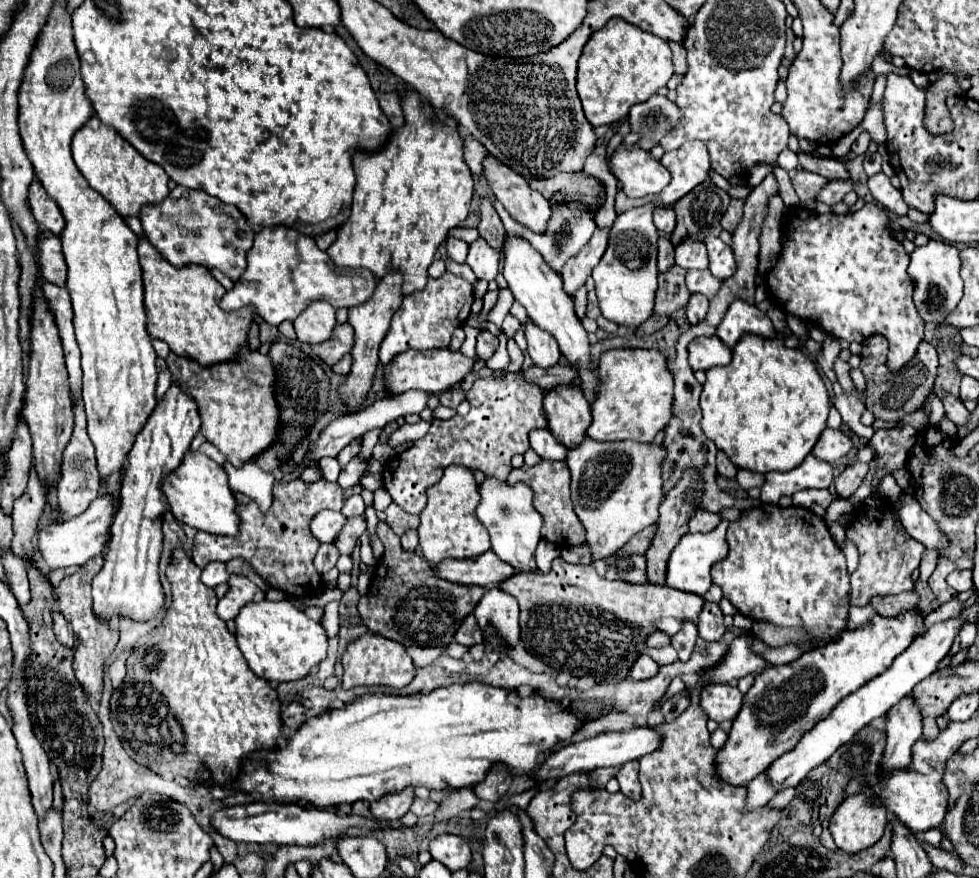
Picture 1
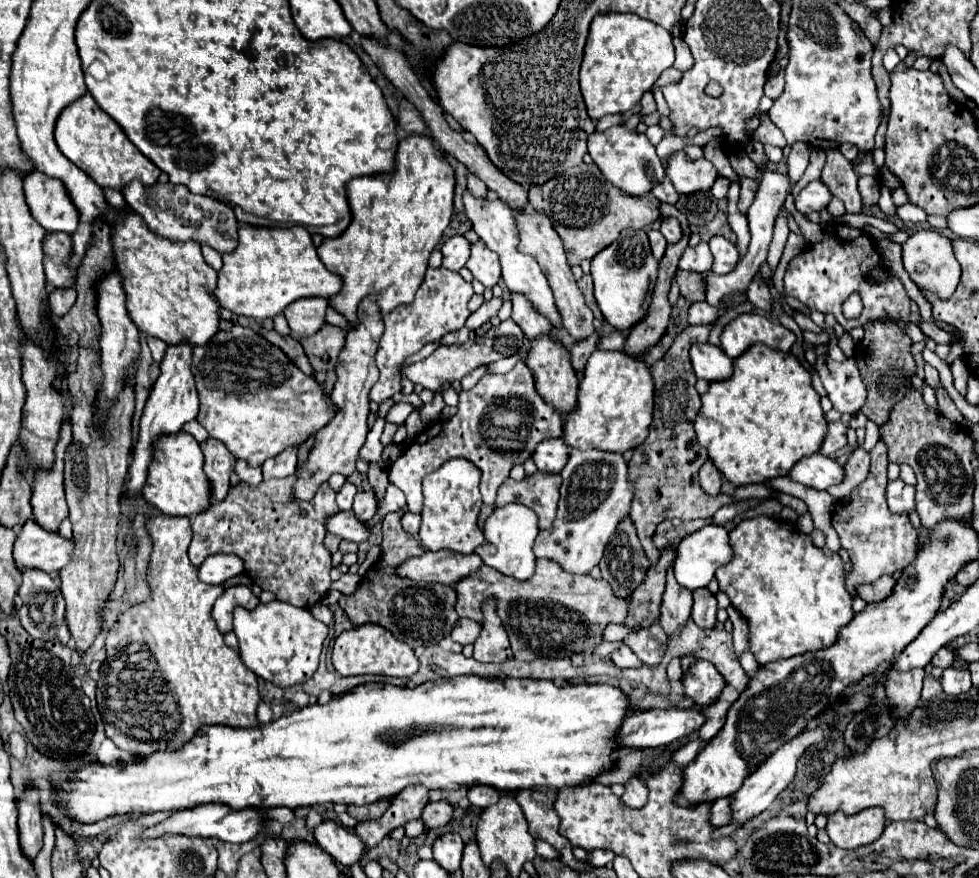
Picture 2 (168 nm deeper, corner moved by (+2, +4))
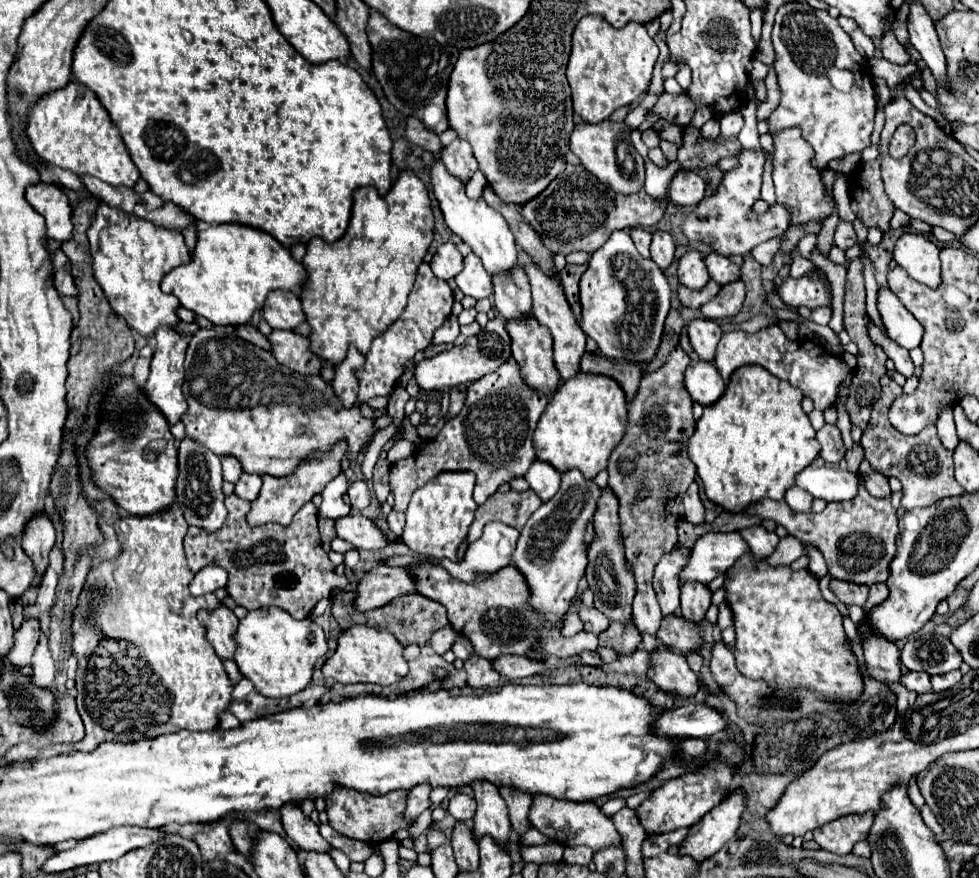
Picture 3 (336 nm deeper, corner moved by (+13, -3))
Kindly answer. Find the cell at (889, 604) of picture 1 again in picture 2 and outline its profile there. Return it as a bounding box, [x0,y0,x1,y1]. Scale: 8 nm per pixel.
[856,575,896,603]

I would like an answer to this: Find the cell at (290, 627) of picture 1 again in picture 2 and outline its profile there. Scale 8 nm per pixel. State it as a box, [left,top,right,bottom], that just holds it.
[234,601,328,687]

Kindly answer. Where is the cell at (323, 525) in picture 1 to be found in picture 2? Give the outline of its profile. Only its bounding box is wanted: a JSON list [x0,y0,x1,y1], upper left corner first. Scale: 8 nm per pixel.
[326,511,370,543]

